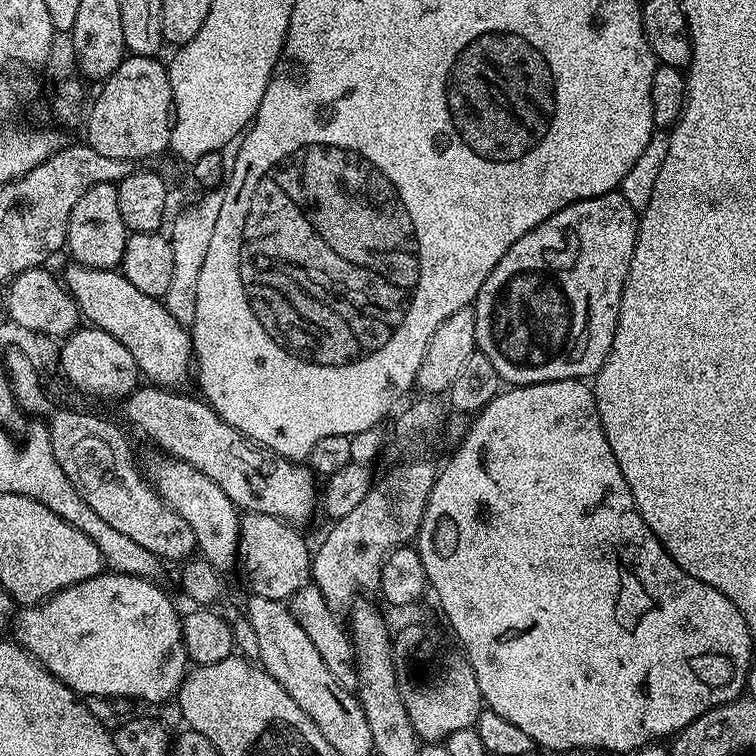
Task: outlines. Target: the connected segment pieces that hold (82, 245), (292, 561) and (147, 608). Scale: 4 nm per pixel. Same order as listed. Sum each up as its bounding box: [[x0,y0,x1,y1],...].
[[66,184,130,269],[240,513,311,601],[10,570,190,704]]

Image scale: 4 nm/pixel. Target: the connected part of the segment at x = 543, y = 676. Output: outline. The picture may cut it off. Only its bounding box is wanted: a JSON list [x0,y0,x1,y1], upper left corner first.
[414,379,754,754]

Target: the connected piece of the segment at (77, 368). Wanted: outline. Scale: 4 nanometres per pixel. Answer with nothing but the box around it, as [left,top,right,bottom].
[60,326,142,402]

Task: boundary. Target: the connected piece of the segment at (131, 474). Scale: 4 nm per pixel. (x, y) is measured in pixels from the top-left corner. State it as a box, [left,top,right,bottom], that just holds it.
[46,408,197,562]

